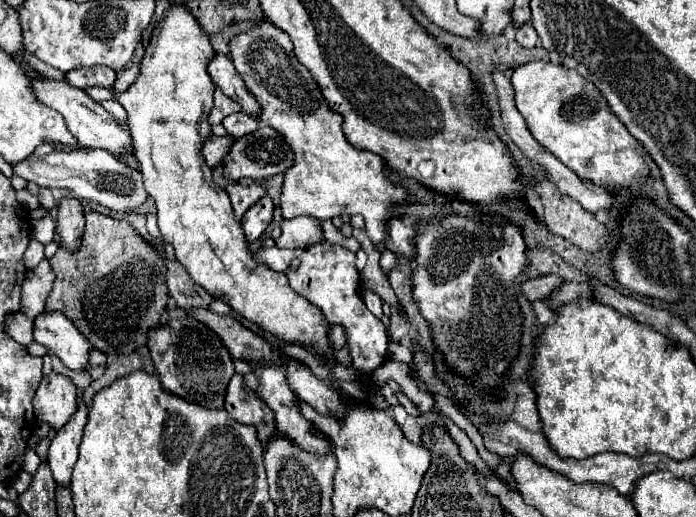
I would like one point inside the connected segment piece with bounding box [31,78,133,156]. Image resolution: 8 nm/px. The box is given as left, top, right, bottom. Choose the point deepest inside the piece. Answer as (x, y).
(87, 120)

